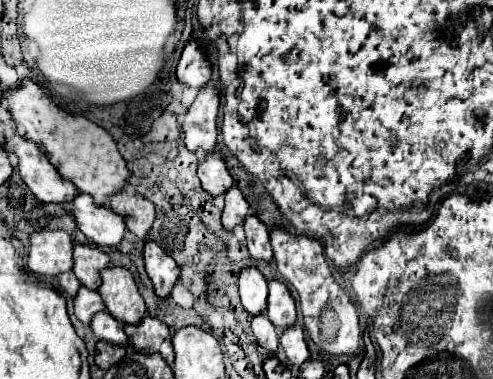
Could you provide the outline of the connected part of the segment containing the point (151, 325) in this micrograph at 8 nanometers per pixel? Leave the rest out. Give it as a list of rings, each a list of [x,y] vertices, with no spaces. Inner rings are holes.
[[[145,316],[139,324],[125,324],[125,334],[135,350],[153,354],[159,352],[167,362],[173,362],[173,346],[171,346],[171,330],[167,324],[153,316]]]

